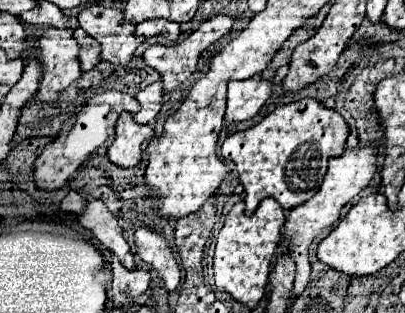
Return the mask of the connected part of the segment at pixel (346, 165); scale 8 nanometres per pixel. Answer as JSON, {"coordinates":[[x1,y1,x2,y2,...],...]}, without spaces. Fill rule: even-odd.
{"coordinates":[[361,143,355,145,355,147,345,147,343,155,329,159,327,175,325,175,319,191,315,193,315,197,311,197,311,201,305,201,303,205,291,209,291,213,287,215,287,221,283,225,283,239,289,241,289,247,291,247,291,253,293,253,293,261,297,263,293,297,303,293,303,289,309,283,309,275,311,275,309,245,311,245,311,241,325,227,331,227,333,223,339,221,339,213,341,213,343,205,347,205,363,187,369,185,369,181,373,179,375,171,377,171,377,147,361,145]]}

